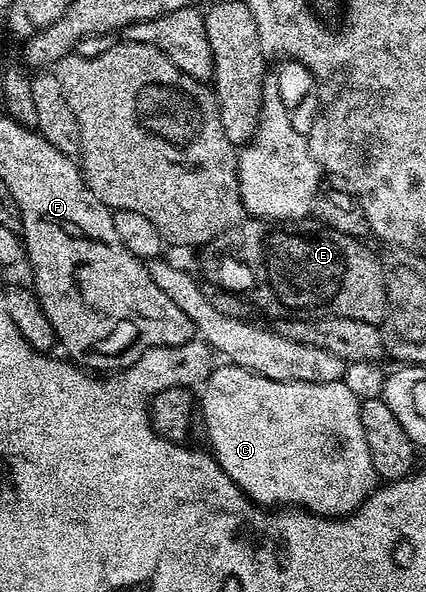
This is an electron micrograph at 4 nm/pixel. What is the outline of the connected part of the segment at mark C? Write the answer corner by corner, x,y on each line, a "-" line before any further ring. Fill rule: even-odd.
233,364
217,365
212,371
212,375
203,379
204,391
198,394
198,408
204,416
204,430
208,433
207,445
217,462
242,488
242,492
252,502
265,508
303,508
311,514
321,514
324,518
342,518
346,514
353,514
366,499
369,494
376,489
378,479
374,472
374,463
370,460
370,448
366,448
366,432
362,432
362,420
360,419
360,402
352,397
350,388
346,388
344,381
334,383
306,383
290,382
280,383
278,380
267,379
257,373
252,373
246,367
235,366

